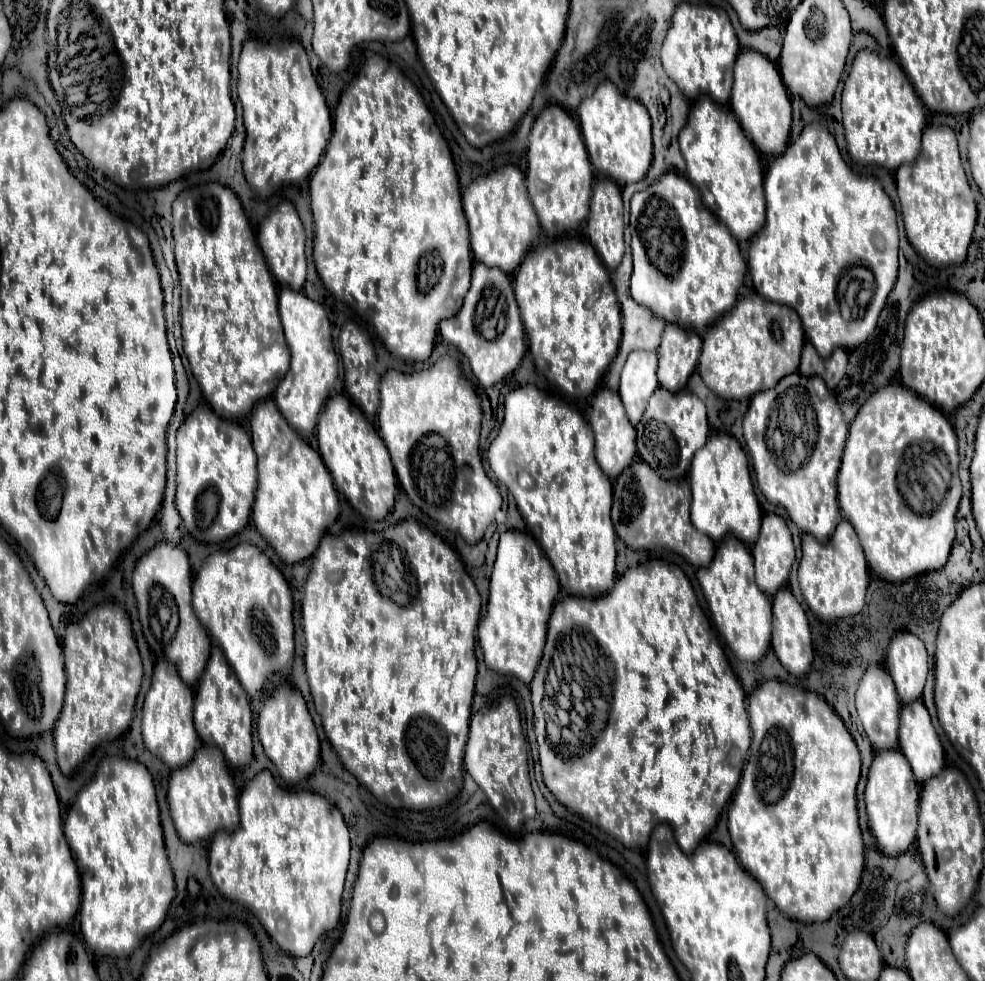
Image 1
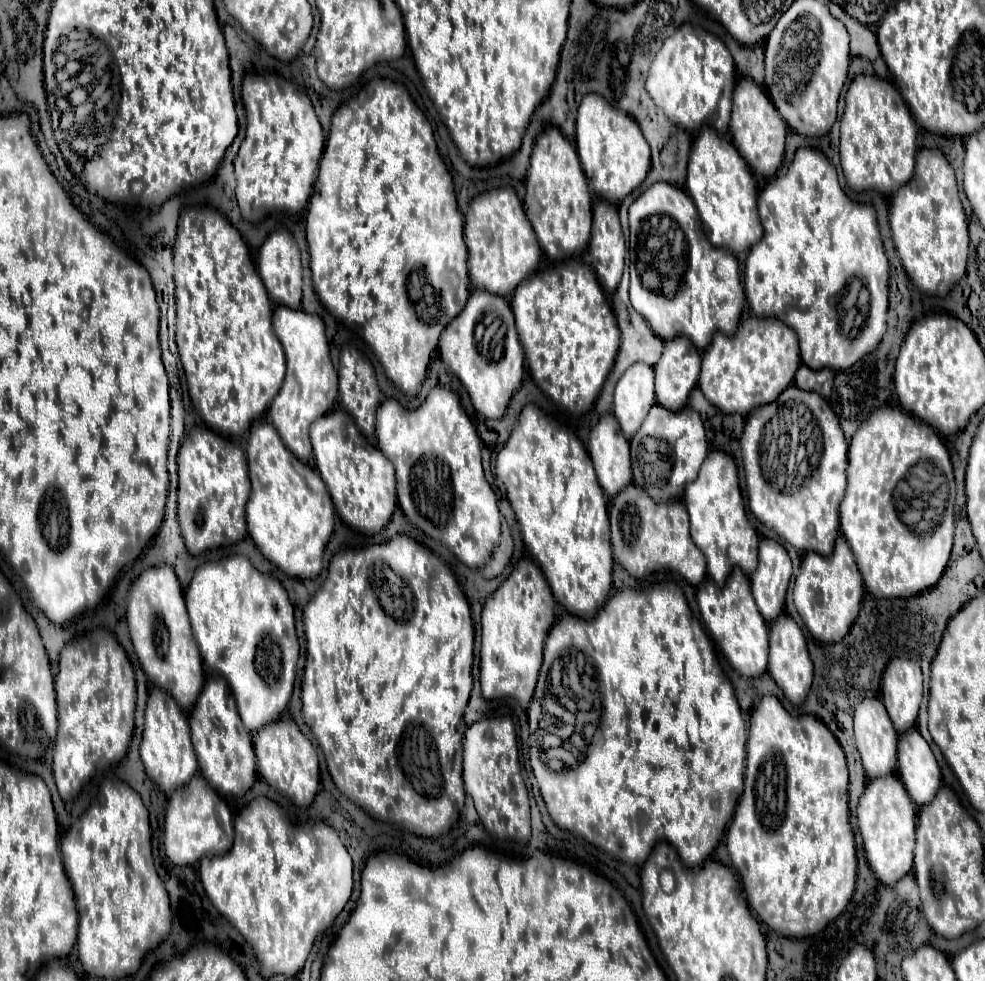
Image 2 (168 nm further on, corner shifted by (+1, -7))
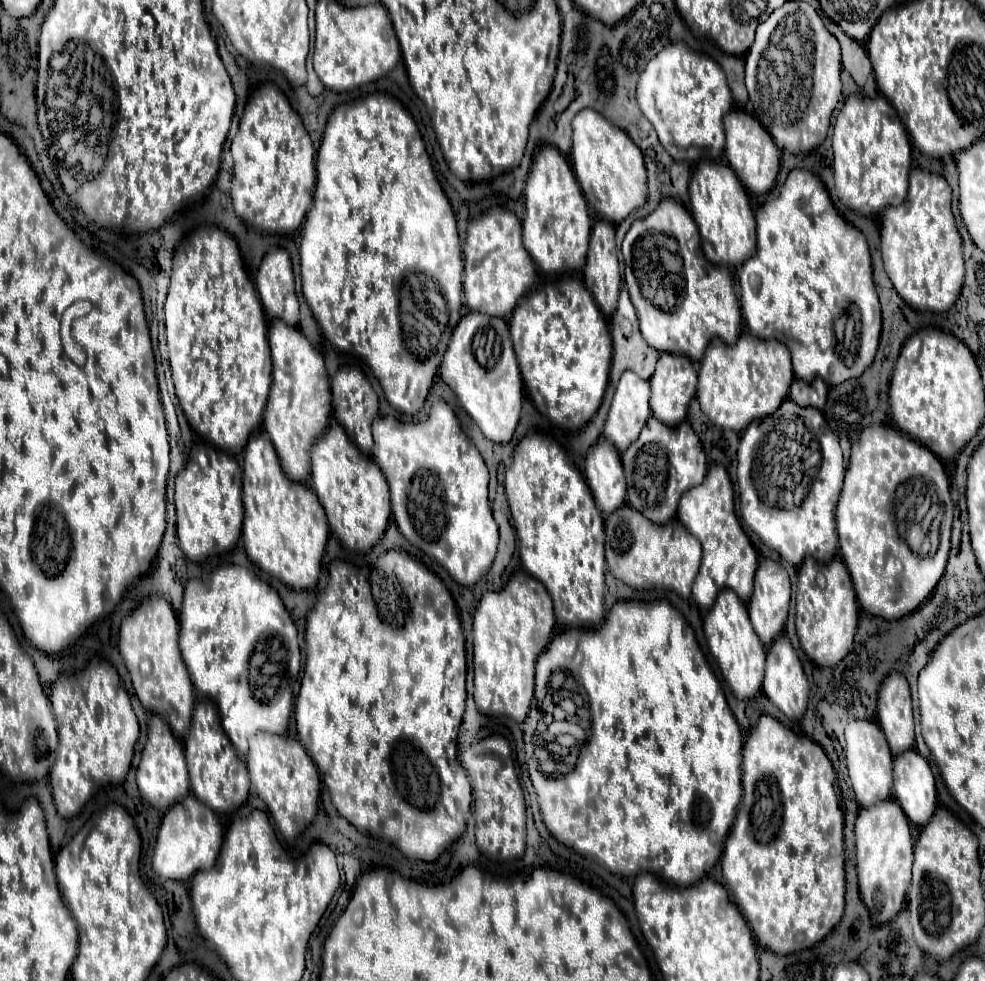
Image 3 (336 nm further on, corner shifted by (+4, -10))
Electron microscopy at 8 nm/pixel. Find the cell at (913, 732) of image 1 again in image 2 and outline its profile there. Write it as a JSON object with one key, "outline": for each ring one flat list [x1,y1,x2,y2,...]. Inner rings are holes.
{"outline":[[916,728,910,730,910,734,900,736,898,772,906,792,910,794,910,800,916,806,932,802,940,788,940,768,928,742]]}

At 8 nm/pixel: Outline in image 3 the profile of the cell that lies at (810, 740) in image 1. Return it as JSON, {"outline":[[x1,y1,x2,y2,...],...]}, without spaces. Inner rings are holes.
{"outline":[[761,715,743,747,741,783,743,799,721,855,723,879,759,945,777,955,813,947,839,923,845,909,843,809,833,765,813,739,795,735,771,715]]}

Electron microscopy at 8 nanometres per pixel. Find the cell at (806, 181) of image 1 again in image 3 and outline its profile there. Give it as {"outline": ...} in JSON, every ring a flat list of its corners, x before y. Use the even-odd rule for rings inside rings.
{"outline":[[793,169,781,189,781,193,769,201,769,203,763,203,757,213,757,251,753,257,749,257,743,267,741,267,741,273,739,273,739,287,741,287,741,309,743,309,743,317,747,321,747,327,749,331,759,337,759,339,779,339,783,341,791,355,793,355,793,371,795,371,795,377,799,379,805,379,805,381,813,381,813,377,821,377,825,383,829,385,839,385,847,379,853,379,853,377,859,377,859,373,865,371,867,365,871,365,875,353,877,353,877,345,879,345,879,335,881,335,881,305,879,305,879,297,877,297,877,291,875,291,875,283,873,283,873,265,871,265,871,251,869,251,869,245,867,245,867,239,865,235,855,227,851,225,849,221,845,221,841,217,841,213,835,209,831,197,829,197,829,191,825,187,825,183,813,175,811,171,805,171,805,169]]}

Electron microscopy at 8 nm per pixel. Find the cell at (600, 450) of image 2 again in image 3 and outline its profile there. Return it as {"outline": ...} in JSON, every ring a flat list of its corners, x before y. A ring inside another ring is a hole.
{"outline":[[599,439,587,451,585,479,597,507,603,513,613,513,619,505,625,503,627,485,623,477,621,457,617,449,611,449,611,445,607,445,607,441]]}

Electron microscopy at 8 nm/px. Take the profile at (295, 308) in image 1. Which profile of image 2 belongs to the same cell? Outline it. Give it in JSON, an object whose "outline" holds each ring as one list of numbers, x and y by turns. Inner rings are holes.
{"outline":[[280,306,274,310,272,326,286,354,286,378,280,392,270,404,268,414,286,448,298,460,310,462,312,446,308,438,308,428,316,418,320,418,334,406,338,394,338,374,330,360,324,322,318,314,308,314,304,310,290,310,286,306]]}

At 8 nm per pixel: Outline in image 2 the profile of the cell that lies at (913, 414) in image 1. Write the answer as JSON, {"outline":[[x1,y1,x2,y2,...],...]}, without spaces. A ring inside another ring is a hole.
{"outline":[[890,406,874,410,856,430,848,448,848,486,840,504,840,528,856,556,866,590,876,598,910,598,932,588,950,558,950,532,948,536,930,536,934,540,920,540,900,522,894,508,892,492,896,484,922,458,940,468,950,488,954,488,950,456,940,436,918,418]]}

